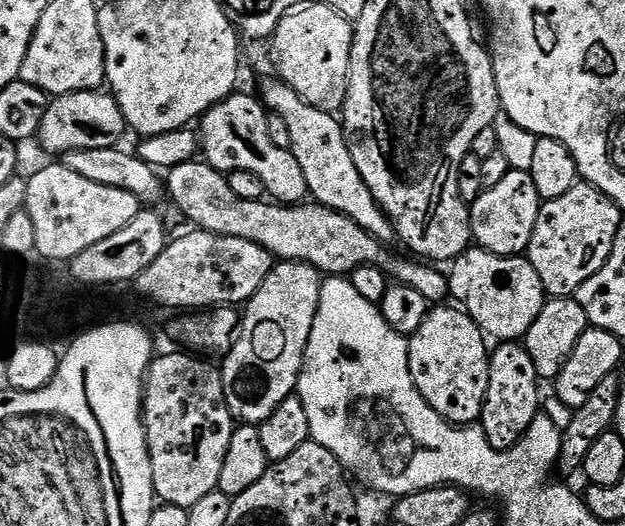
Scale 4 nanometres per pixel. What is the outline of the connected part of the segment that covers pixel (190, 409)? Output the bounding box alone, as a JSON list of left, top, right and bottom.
[142,352,236,510]

